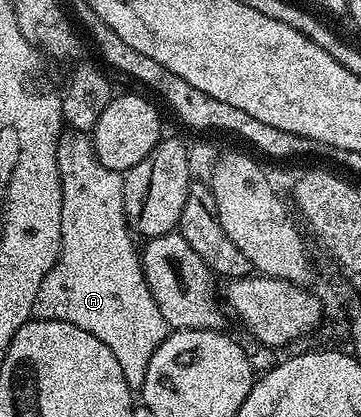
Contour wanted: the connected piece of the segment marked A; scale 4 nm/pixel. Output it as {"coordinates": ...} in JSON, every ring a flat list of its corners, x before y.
{"coordinates":[[62,129,56,146,63,211,60,215,61,254,39,286,33,316,62,320,95,334,123,369,130,388,139,390,147,378,151,354,171,331,145,281,145,269,134,246,123,202,124,175,107,169,94,154,90,133]]}

